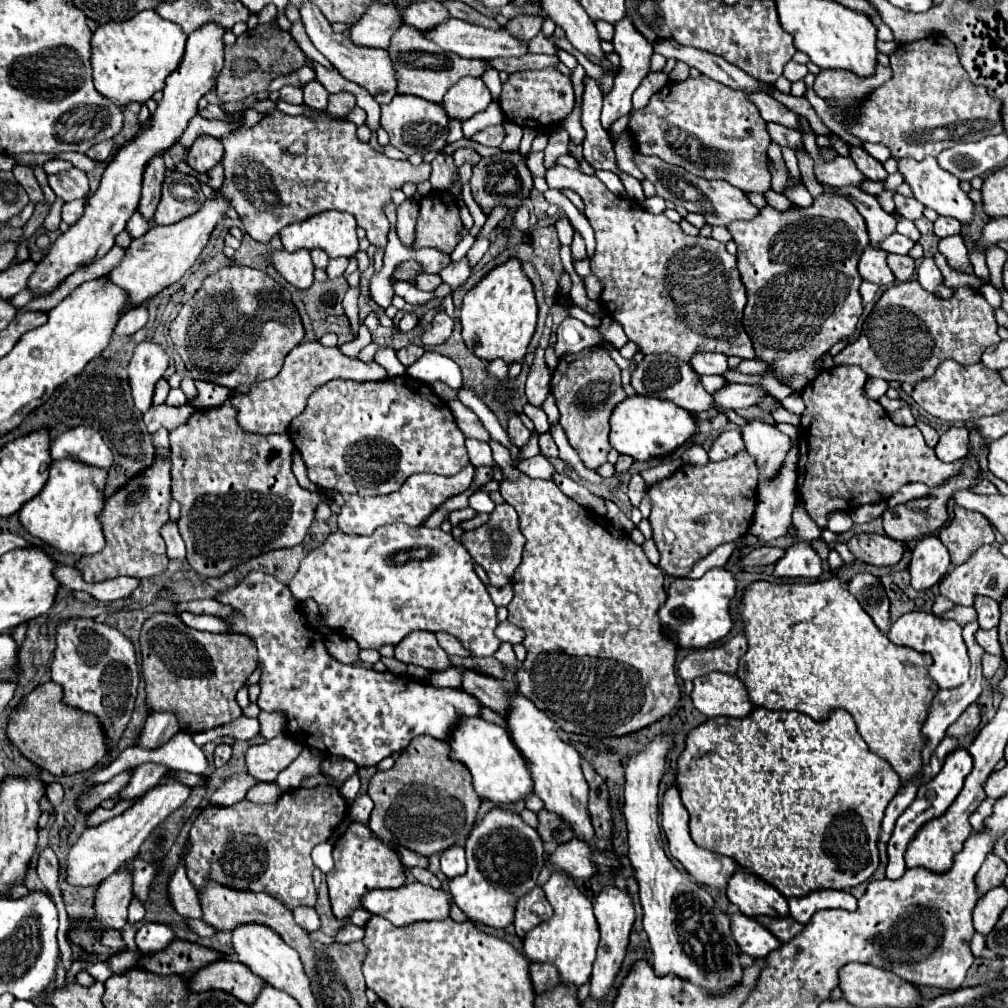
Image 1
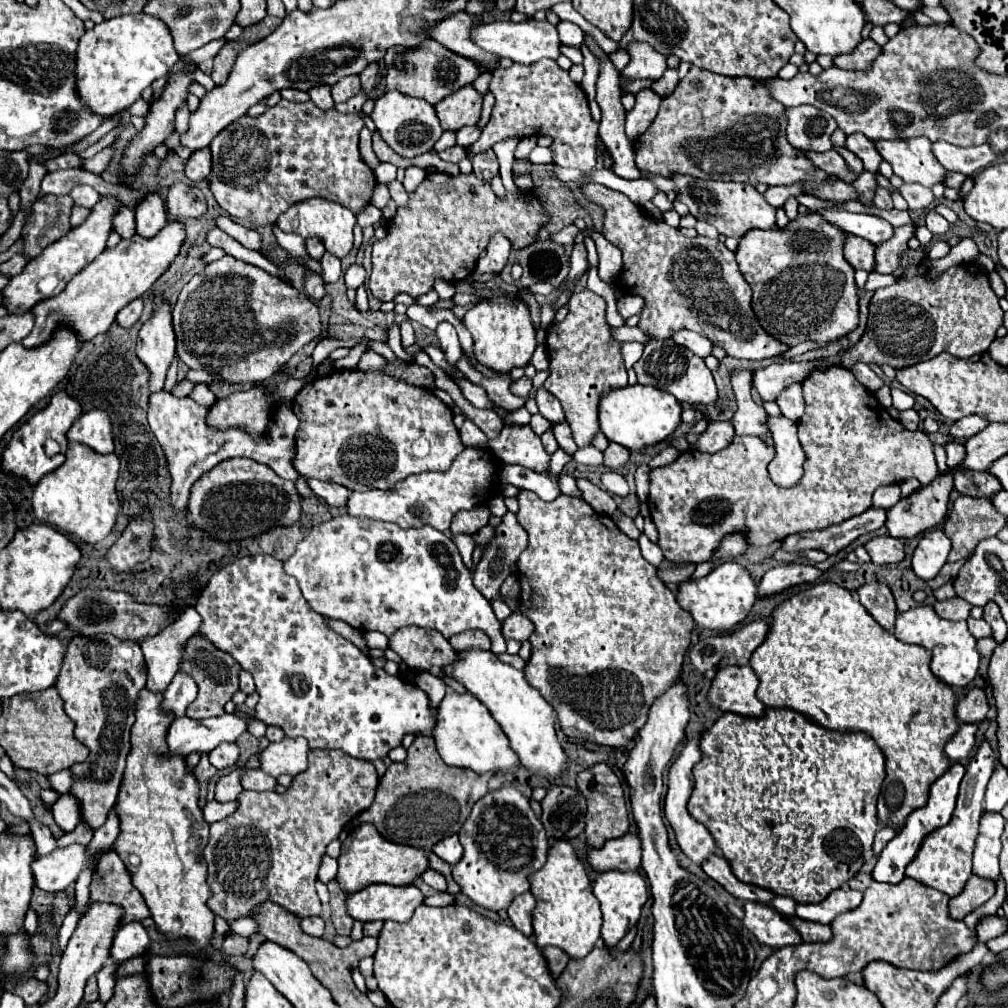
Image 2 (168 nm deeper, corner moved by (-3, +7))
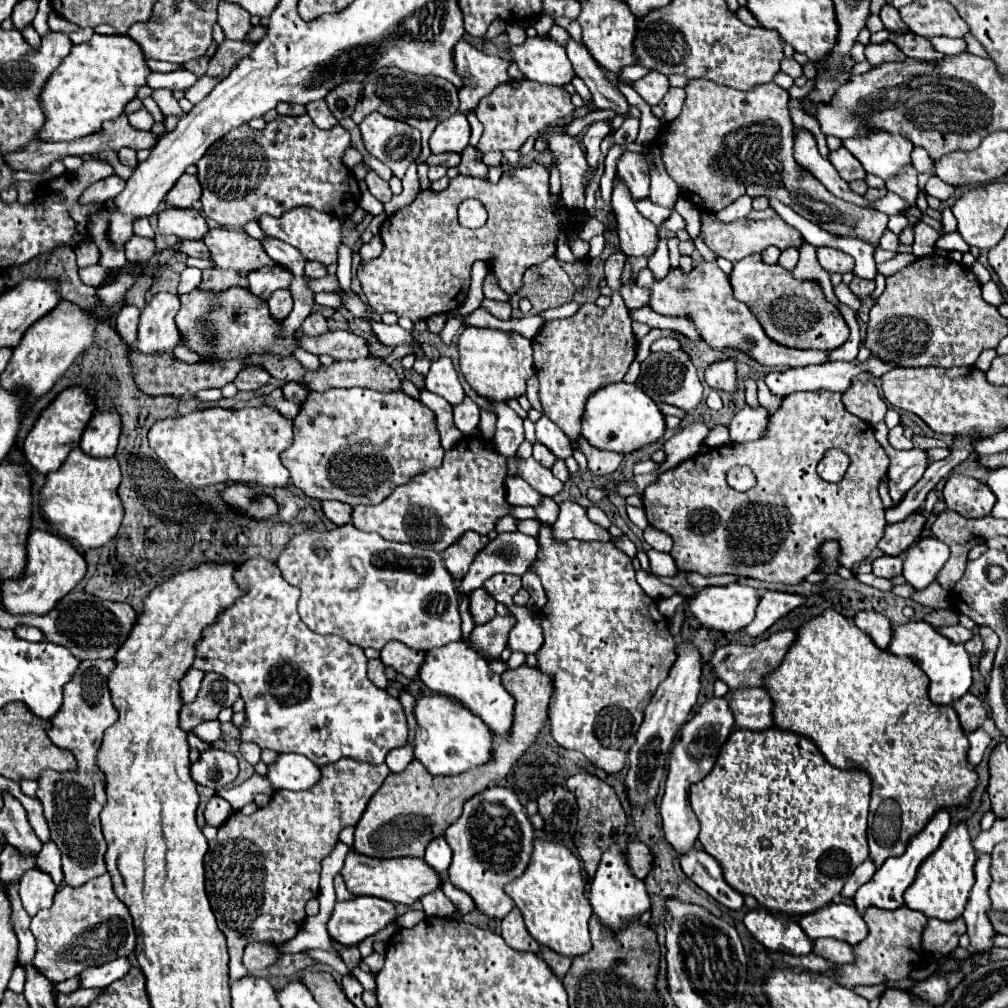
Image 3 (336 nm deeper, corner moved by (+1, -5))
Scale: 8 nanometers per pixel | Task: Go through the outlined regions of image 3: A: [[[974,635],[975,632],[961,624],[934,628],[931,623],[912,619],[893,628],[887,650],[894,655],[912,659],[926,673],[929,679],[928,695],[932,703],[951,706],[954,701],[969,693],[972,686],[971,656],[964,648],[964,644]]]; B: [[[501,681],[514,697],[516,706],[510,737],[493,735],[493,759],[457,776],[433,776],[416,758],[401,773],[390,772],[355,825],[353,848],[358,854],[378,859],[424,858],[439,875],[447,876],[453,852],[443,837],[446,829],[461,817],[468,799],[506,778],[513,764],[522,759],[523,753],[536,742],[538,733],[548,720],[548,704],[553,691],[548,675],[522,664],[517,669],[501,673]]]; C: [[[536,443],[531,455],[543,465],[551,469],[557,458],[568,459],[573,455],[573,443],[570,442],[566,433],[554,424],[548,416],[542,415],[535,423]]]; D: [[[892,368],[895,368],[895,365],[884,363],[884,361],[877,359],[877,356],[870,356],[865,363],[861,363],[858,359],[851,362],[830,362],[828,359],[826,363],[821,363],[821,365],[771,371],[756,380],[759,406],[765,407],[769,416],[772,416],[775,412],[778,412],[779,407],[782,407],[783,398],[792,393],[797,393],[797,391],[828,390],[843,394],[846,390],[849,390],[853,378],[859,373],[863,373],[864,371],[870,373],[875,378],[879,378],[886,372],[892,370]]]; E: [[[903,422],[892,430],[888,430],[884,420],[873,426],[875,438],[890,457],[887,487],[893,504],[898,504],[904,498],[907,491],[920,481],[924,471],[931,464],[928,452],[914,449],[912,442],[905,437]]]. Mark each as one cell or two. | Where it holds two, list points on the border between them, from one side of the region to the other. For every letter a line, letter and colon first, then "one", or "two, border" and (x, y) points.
A: two, border (937, 628), (941, 634), (954, 642), (963, 644)
B: two, border (442, 837), (437, 836), (425, 847), (423, 857)
C: two, border (536, 442), (543, 444), (556, 458)
D: two, border (762, 376), (762, 380), (767, 387), (774, 394), (779, 394), (782, 398)
E: two, border (889, 430), (887, 441), (891, 446), (897, 449), (912, 448)

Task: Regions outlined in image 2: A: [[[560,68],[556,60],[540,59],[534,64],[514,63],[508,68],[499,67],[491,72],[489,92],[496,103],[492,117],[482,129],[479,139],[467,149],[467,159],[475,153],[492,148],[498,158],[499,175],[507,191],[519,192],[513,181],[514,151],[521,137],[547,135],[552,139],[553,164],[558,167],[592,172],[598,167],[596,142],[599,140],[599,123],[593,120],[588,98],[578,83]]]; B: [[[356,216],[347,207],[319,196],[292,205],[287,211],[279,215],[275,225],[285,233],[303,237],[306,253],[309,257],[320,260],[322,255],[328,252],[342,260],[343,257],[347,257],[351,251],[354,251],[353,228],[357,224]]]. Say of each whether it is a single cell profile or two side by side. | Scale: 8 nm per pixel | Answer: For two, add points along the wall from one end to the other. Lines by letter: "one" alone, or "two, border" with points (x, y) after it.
A: two, border (519, 138), (517, 136), (510, 136), (496, 142), (491, 147)
B: two, border (304, 240), (308, 237), (316, 238), (326, 251)

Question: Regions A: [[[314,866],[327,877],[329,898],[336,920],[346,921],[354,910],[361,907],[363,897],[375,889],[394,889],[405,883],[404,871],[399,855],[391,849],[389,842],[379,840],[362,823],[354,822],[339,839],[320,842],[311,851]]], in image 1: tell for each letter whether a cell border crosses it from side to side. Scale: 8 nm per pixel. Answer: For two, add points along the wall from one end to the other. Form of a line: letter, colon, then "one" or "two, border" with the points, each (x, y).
A: two, border (333, 842), (331, 853), (333, 864), (325, 874)

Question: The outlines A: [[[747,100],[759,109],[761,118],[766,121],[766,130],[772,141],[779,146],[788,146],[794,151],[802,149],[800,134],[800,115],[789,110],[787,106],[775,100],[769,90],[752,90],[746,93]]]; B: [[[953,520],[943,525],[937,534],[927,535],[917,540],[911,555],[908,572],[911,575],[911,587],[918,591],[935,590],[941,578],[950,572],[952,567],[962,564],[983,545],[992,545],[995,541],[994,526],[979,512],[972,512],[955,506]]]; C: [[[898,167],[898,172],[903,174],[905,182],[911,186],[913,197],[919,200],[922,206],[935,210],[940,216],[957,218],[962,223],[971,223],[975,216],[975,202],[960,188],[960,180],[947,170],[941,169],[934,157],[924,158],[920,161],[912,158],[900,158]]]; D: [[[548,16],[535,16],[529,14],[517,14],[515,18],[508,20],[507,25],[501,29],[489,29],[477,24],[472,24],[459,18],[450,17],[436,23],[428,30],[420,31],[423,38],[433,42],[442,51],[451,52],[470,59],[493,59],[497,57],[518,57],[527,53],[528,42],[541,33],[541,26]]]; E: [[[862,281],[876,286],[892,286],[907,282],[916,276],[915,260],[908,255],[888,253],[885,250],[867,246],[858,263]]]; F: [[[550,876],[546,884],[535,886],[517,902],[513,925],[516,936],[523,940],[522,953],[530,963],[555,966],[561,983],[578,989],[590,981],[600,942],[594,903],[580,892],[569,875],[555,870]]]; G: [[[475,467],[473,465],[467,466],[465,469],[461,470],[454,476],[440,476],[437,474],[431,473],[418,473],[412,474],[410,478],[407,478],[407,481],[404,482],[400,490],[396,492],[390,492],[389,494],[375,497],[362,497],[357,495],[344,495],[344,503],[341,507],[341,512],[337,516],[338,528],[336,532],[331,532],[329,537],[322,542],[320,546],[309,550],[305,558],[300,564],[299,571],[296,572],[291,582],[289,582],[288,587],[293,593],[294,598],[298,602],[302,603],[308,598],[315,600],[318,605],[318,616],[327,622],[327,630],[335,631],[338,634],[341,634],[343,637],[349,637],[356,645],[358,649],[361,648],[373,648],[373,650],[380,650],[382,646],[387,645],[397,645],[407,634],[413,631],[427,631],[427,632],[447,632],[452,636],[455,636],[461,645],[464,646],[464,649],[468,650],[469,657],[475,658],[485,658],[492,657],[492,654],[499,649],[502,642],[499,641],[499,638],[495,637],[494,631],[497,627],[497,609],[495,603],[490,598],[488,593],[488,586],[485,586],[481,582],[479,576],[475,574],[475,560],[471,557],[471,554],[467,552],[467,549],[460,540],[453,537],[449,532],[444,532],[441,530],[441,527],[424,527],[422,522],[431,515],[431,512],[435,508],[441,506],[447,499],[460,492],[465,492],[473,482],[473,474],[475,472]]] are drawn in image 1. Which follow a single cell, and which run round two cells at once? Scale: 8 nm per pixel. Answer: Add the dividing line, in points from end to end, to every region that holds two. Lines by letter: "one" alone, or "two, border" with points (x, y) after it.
A: two, border (766, 122), (777, 121), (788, 128), (799, 131)
B: two, border (937, 534), (948, 551), (952, 566)
C: one
D: two, border (503, 29), (507, 29), (519, 40), (527, 43)
E: two, border (888, 253), (886, 261), (896, 282)
F: two, border (542, 886), (544, 896), (552, 908), (552, 913), (544, 921), (532, 927), (521, 938)
G: two, border (421, 525), (412, 526), (402, 522), (385, 524), (380, 525), (368, 535), (339, 531)

